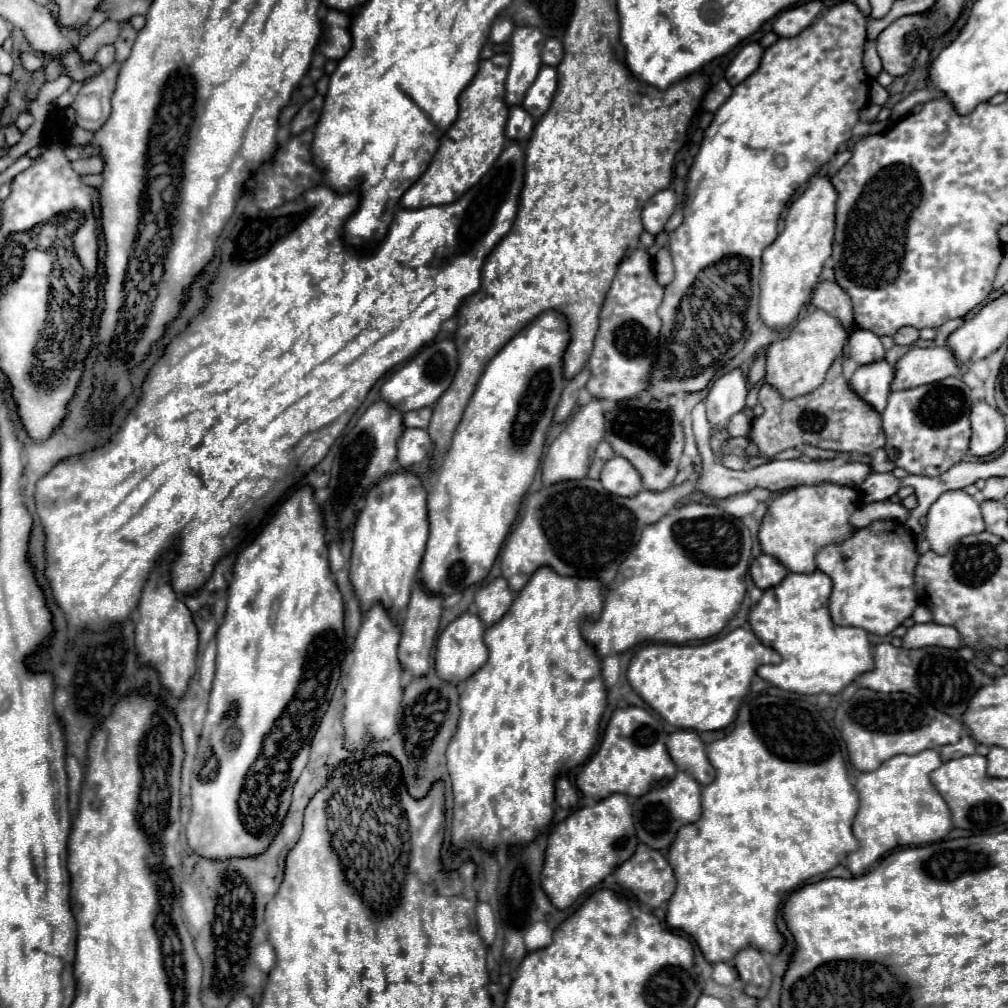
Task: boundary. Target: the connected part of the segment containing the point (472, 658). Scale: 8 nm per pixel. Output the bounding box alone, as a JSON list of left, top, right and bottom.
[436,611,488,683]

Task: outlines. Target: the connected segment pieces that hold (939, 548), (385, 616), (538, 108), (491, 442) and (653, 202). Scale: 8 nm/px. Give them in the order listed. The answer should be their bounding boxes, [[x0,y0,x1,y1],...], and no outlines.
[[924,489,984,553],[344,603,402,747],[524,65,558,121],[420,311,570,595],[642,189,678,235]]

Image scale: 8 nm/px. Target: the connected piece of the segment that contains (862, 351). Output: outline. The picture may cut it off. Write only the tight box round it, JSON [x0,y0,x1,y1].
[848,329,886,365]

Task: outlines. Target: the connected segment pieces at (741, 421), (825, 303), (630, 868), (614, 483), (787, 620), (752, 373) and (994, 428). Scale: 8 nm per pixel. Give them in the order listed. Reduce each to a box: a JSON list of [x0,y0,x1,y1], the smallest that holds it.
[[726,413,750,437],[812,281,852,331],[614,843,676,909],[600,455,644,497],[748,573,874,695],[748,353,766,385],[970,401,1006,457]]

